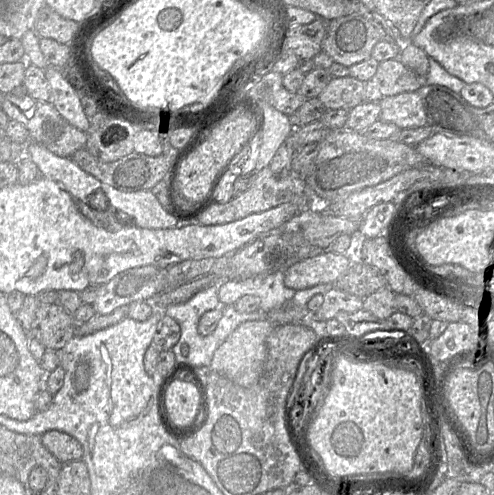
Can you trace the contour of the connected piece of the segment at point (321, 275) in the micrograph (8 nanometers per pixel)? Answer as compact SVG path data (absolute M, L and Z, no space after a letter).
M324 251L303 259L284 271L284 284L295 291L319 284L333 284L351 266L351 259L344 254Z

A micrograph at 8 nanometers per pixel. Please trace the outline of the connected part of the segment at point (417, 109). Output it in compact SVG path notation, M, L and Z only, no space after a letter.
M403 92L388 96L379 101L381 107L380 120L393 123L400 129L417 128L427 124L425 111L420 96L417 92Z

